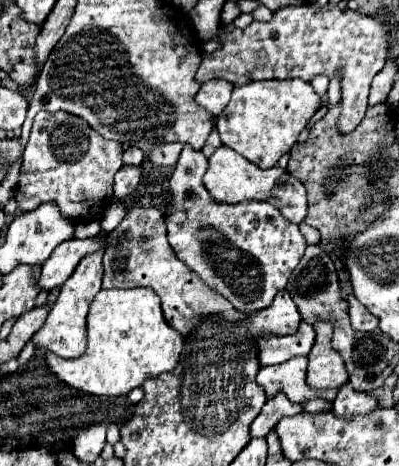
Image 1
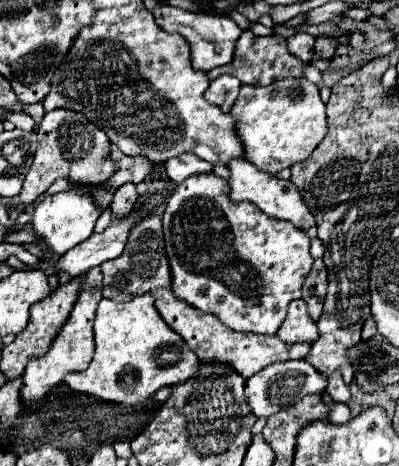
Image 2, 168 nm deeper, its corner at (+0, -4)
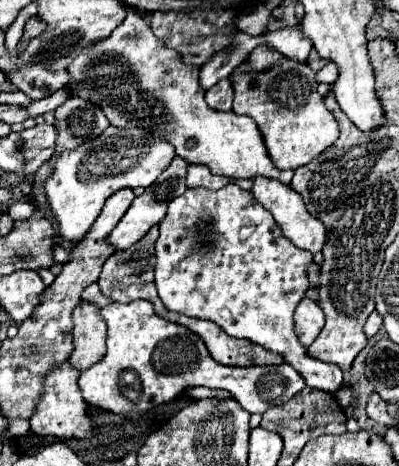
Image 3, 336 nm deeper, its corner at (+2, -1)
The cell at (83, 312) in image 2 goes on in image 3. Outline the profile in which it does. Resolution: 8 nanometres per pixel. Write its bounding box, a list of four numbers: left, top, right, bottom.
[31,362,93,440]

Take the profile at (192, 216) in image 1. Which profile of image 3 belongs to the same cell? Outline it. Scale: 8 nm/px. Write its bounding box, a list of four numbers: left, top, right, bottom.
[155,182,343,394]

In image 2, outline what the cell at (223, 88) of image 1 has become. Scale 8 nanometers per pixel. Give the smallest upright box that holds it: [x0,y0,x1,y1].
[205,75,241,113]

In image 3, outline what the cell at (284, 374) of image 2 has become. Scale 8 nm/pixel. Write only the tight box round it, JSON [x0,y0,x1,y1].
[79,300,305,414]

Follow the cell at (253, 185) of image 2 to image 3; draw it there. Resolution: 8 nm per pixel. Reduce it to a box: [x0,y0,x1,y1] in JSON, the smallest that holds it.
[253,178,327,254]

